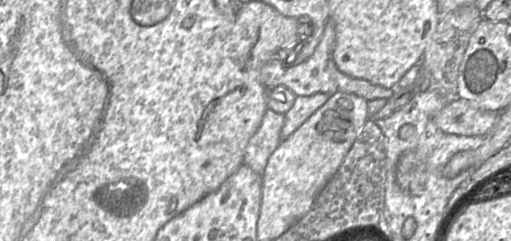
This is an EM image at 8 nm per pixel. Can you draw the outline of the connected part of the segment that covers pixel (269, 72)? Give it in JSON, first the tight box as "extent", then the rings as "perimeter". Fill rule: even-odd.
{"extent":[260,19,393,101],"perimeter":[[[328,19],[324,28],[322,39],[315,49],[313,55],[306,61],[294,65],[284,65],[279,56],[264,64],[260,71],[262,83],[268,86],[283,85],[290,89],[296,96],[310,96],[316,93],[333,95],[337,92],[352,93],[367,101],[374,99],[389,99],[393,95],[393,89],[373,84],[367,80],[351,77],[338,69],[333,59],[333,52],[336,43],[335,24]]]}

